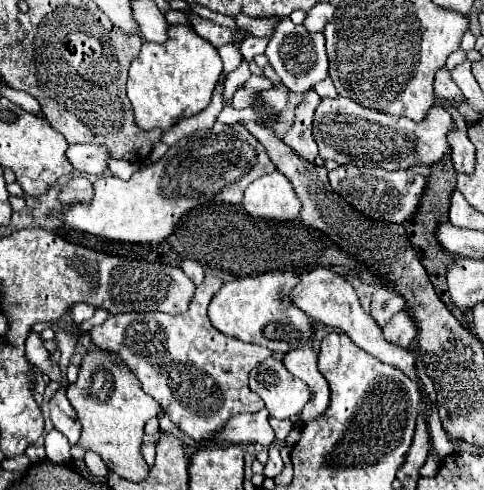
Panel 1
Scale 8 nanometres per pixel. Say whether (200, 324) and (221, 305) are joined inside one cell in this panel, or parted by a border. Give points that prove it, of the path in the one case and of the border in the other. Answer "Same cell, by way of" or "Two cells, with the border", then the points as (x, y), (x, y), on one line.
Two cells, with the border (225, 282), (219, 288), (218, 293), (214, 295), (208, 307), (208, 317), (211, 324), (219, 332), (241, 341)

